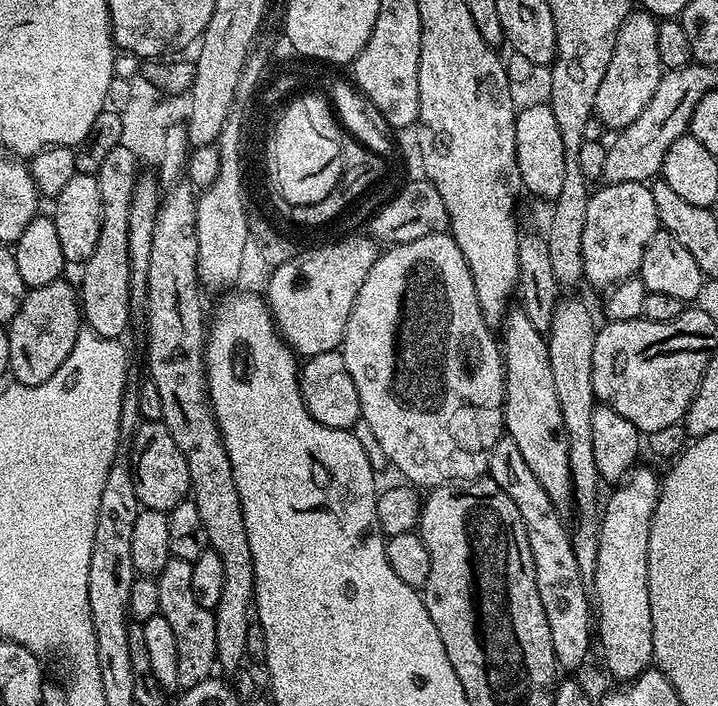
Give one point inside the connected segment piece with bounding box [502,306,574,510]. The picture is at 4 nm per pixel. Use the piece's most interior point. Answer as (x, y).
(532, 416)

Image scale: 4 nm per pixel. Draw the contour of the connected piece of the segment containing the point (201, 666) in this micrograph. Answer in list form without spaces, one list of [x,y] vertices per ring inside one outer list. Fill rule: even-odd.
[[[171,556],[156,580],[160,615],[170,622],[170,627],[174,629],[174,642],[178,645],[178,685],[181,689],[198,686],[198,682],[209,679],[213,675],[212,668],[217,667],[214,612],[195,600],[190,586],[191,569],[192,561]]]

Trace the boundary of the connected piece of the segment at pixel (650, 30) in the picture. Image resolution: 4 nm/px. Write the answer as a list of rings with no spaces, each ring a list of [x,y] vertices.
[[[632,10],[618,30],[616,49],[610,58],[610,66],[606,66],[606,78],[602,78],[602,86],[598,86],[598,94],[594,98],[595,119],[601,120],[611,130],[630,126],[630,122],[646,110],[646,102],[650,102],[658,88],[662,69],[658,58],[657,23],[657,17],[651,12]]]

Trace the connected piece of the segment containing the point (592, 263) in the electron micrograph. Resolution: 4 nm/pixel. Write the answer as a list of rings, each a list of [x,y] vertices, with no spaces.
[[[644,182],[601,183],[600,189],[593,191],[586,202],[586,218],[582,229],[582,246],[580,247],[580,270],[583,283],[592,288],[611,290],[623,280],[631,280],[639,273],[642,266],[642,254],[650,246],[650,238],[661,231],[658,209],[654,206],[654,194],[651,187]]]

